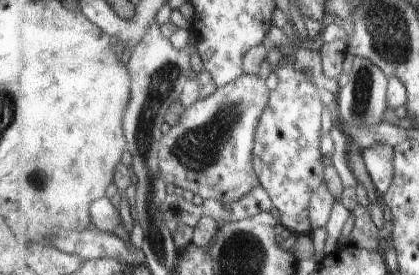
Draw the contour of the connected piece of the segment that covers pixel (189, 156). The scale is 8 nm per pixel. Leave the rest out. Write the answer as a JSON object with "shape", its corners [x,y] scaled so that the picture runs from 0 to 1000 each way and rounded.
{"shape":[[[587,265],[575,287],[523,320],[501,353],[480,360],[442,396],[427,451],[415,458],[387,513],[387,651],[420,680],[456,691],[487,727],[525,724],[542,749],[556,749],[573,724],[587,724],[587,709],[601,709],[616,680],[625,680],[623,640],[609,607],[609,545],[616,469],[652,345],[635,291],[611,265]]]}

